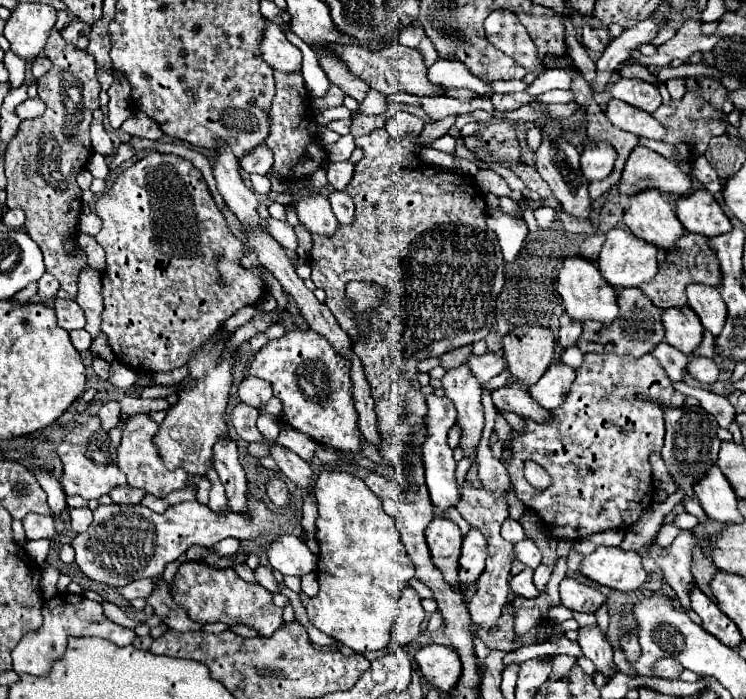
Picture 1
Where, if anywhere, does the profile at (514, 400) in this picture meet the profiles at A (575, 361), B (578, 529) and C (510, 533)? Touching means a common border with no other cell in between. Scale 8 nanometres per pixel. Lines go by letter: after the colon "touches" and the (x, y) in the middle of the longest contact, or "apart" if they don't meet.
A: apart
B: touches (540, 422)
C: apart

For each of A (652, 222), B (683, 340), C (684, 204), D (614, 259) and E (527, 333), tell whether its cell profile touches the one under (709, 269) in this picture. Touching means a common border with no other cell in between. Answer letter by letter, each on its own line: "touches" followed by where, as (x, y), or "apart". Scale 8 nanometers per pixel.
A: touches (674, 244)
B: touches (674, 306)
C: touches (697, 233)
D: touches (656, 272)
E: apart

